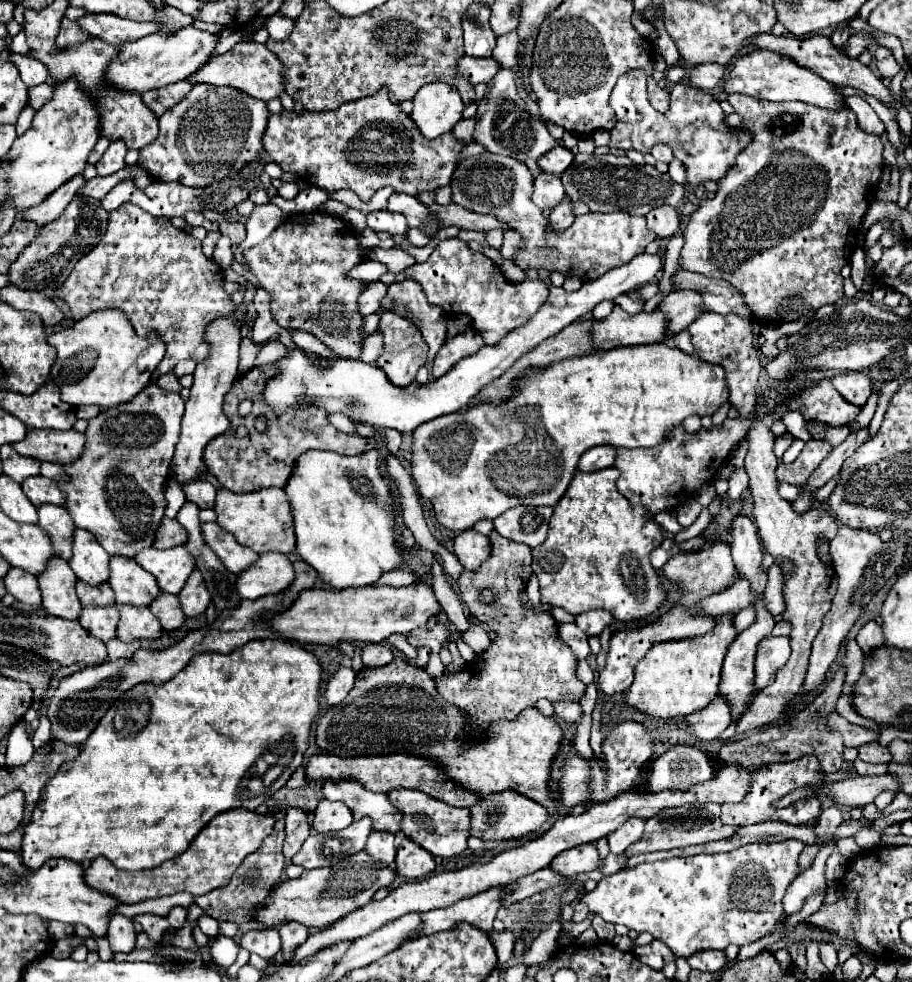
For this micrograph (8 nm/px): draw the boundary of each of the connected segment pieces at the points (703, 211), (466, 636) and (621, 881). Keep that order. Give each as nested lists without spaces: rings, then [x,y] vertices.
[[[729,95],[727,101],[733,105],[735,113],[739,113],[743,117],[743,127],[753,131],[755,137],[753,137],[753,143],[737,155],[737,161],[731,167],[731,171],[719,181],[719,189],[717,189],[715,199],[701,201],[699,209],[691,215],[689,225],[683,231],[685,245],[681,249],[681,259],[679,259],[683,269],[693,271],[693,273],[701,273],[705,277],[717,277],[717,279],[729,281],[733,287],[737,287],[745,295],[747,307],[753,311],[753,315],[759,321],[777,321],[779,307],[789,307],[789,301],[785,299],[787,295],[801,295],[803,301],[811,309],[819,309],[823,305],[841,301],[843,299],[843,281],[845,281],[841,277],[841,269],[849,263],[853,249],[859,243],[861,221],[863,221],[869,205],[875,201],[877,191],[879,191],[879,177],[883,171],[883,145],[881,145],[879,137],[875,133],[863,131],[857,123],[857,115],[849,107],[839,109],[839,111],[831,111],[831,109],[821,109],[817,105],[805,105],[805,103],[797,103],[797,101],[769,103],[769,101],[759,101],[759,99],[745,97],[745,95]]]
[[[471,623],[469,629],[467,629],[465,633],[461,633],[461,639],[463,639],[477,655],[483,653],[485,649],[489,649],[489,645],[491,645],[489,633],[487,633],[481,625],[477,625],[477,623]]]
[[[787,839],[779,843],[749,843],[735,851],[717,855],[673,857],[667,861],[641,863],[603,877],[593,891],[579,897],[579,903],[585,903],[591,913],[601,915],[609,923],[621,923],[637,933],[651,933],[681,957],[705,949],[725,949],[731,943],[741,947],[773,933],[773,925],[785,917],[781,899],[791,881],[801,873],[799,855],[803,849],[805,845],[801,841]]]

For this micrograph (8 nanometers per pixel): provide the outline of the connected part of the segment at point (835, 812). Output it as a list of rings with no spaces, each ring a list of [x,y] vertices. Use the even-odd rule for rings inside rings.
[[[829,805],[829,807],[825,807],[825,809],[821,811],[821,815],[819,815],[817,829],[815,829],[815,833],[817,833],[817,837],[819,837],[817,843],[823,843],[823,845],[829,843],[835,827],[837,827],[841,821],[843,821],[843,811],[841,811],[839,805]]]

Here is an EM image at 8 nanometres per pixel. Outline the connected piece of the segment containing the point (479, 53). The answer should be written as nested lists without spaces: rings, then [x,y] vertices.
[[[471,5],[463,19],[465,53],[469,57],[491,57],[495,35],[489,27],[489,13],[487,5]]]

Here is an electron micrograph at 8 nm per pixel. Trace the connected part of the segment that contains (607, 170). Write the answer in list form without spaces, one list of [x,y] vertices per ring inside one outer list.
[[[577,153],[569,169],[561,175],[561,181],[571,201],[585,201],[585,205],[597,213],[625,211],[629,215],[647,215],[651,207],[679,207],[685,195],[685,185],[675,183],[669,173],[659,173],[653,165],[635,165],[619,155],[597,157]]]

